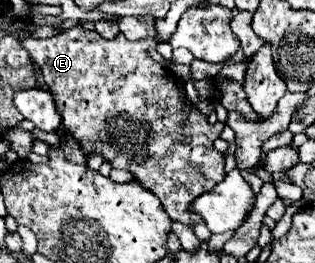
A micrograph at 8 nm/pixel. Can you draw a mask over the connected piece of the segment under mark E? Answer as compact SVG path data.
M72 27L48 39L24 39L22 47L30 53L34 63L40 65L48 91L54 95L54 101L62 111L66 133L78 139L82 151L88 157L102 155L114 169L130 171L134 181L142 183L142 187L160 199L164 211L172 221L186 223L188 227L202 223L202 217L190 211L190 203L194 203L198 195L218 185L226 175L224 157L212 147L226 125L210 125L206 121L206 115L202 115L194 105L186 103L178 81L174 81L174 77L170 77L162 65L148 57L146 49L158 47L154 39L128 41L120 33L116 39L108 41L96 31Z

